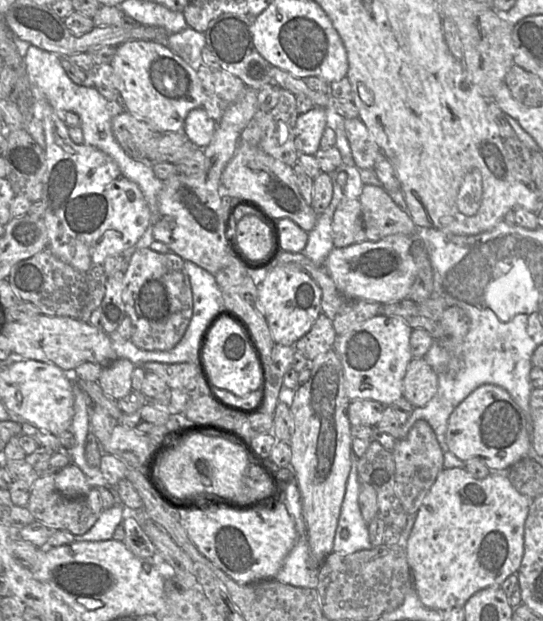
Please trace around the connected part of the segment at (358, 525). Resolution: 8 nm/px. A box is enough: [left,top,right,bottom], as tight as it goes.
[333,451,373,555]

